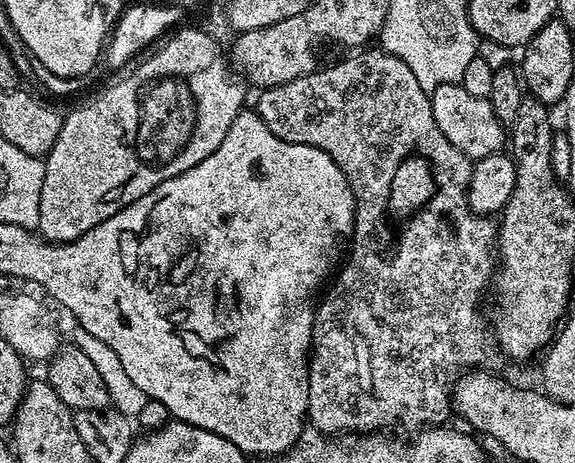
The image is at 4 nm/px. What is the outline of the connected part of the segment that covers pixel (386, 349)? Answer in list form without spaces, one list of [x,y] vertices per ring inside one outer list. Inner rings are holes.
[[[372,46],[367,50],[357,51],[355,54],[348,54],[341,64],[336,64],[333,68],[317,70],[308,76],[302,78],[294,78],[294,82],[286,82],[285,84],[274,84],[271,88],[265,88],[259,94],[260,101],[254,104],[254,110],[262,118],[262,122],[266,122],[266,126],[274,134],[278,134],[278,138],[282,138],[286,142],[294,142],[295,144],[309,144],[318,150],[322,150],[326,154],[330,154],[330,158],[334,158],[334,162],[342,170],[342,174],[346,174],[346,182],[350,186],[350,190],[354,194],[354,202],[356,203],[356,221],[352,227],[350,237],[350,248],[352,244],[352,253],[348,256],[348,265],[344,269],[339,269],[340,277],[336,280],[336,285],[332,289],[329,287],[323,293],[322,299],[316,305],[316,321],[312,327],[312,346],[310,349],[310,359],[308,361],[308,414],[307,419],[310,421],[311,427],[317,432],[325,434],[360,434],[365,430],[384,430],[387,424],[396,424],[401,420],[404,424],[420,424],[416,426],[440,426],[445,423],[444,420],[453,411],[452,397],[450,395],[449,385],[444,385],[444,371],[447,368],[460,368],[459,370],[472,370],[477,366],[484,366],[492,355],[497,355],[498,348],[494,343],[494,336],[491,331],[484,329],[484,316],[480,313],[480,299],[484,296],[484,291],[489,291],[490,285],[494,280],[494,249],[496,248],[496,238],[498,228],[495,223],[492,224],[487,215],[479,212],[473,212],[468,206],[468,183],[472,177],[473,161],[464,156],[454,146],[450,146],[450,142],[446,138],[446,134],[442,134],[442,130],[438,130],[438,122],[434,122],[434,110],[432,109],[432,97],[422,86],[422,82],[418,82],[418,78],[414,78],[414,70],[410,70],[410,66],[406,66],[406,62],[402,62],[402,58],[398,58],[394,54],[381,50],[379,47]]]

